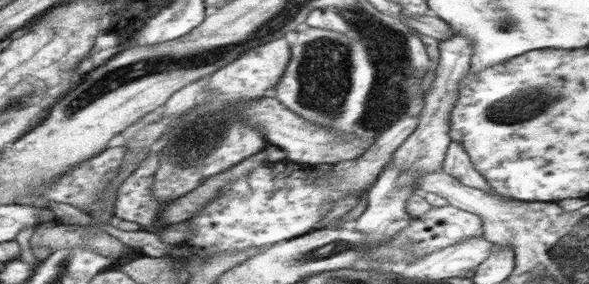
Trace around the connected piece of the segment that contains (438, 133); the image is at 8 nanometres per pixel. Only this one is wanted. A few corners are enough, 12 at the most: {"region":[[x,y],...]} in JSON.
{"region":[[472,39],[439,41],[413,134],[368,191],[352,227],[390,241],[412,218],[422,174],[442,171],[450,112]]}

